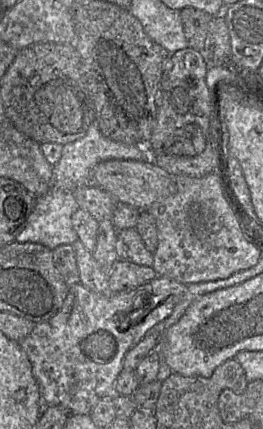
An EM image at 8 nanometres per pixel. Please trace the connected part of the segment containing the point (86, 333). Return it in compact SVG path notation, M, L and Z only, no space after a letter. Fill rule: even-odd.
M157 276L155 279L138 288L123 292L115 292L109 296L94 292L82 283L70 285L67 297L60 311L51 319L34 324L32 331L20 341L20 344L32 365L33 375L38 382L43 404L61 406L71 413L90 413L105 394L113 392L116 380L124 370L124 358L127 352L136 346L154 326L166 320L172 314L176 305L184 298L186 289L187 285L179 283L166 276ZM148 306L149 310L152 310L147 317L138 323L132 323L130 320L130 314L136 310L147 309Z

